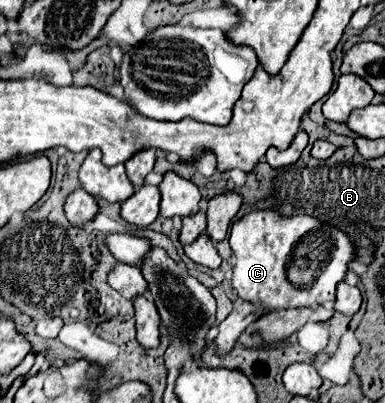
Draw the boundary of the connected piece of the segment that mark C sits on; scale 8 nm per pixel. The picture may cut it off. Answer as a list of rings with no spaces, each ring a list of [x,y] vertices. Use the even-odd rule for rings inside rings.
[[[251,212],[231,226],[231,250],[237,256],[231,286],[241,300],[261,304],[267,312],[281,308],[307,308],[335,300],[335,288],[345,278],[347,262],[353,258],[351,240],[337,228],[325,226],[313,216],[291,216],[283,218],[277,212]]]

